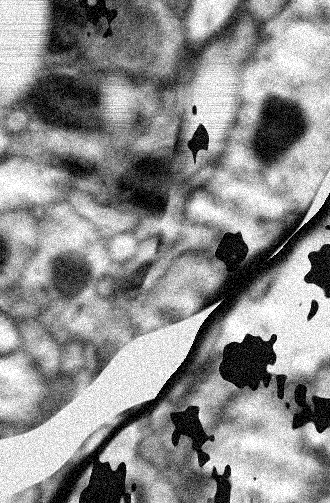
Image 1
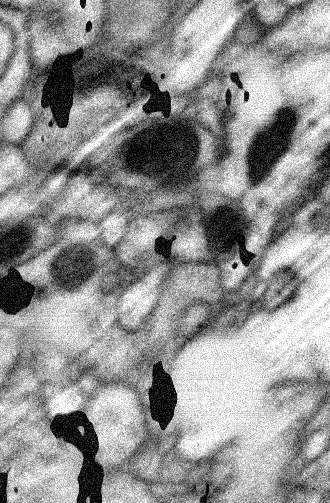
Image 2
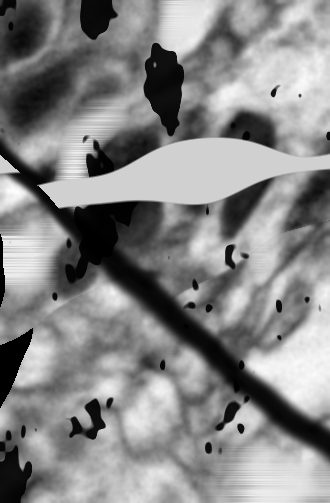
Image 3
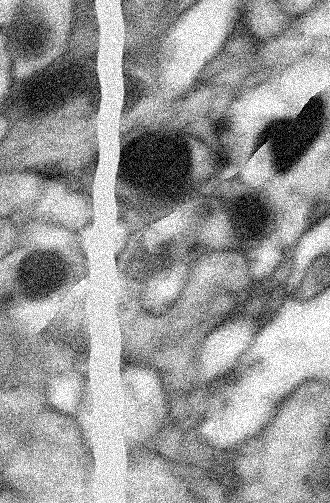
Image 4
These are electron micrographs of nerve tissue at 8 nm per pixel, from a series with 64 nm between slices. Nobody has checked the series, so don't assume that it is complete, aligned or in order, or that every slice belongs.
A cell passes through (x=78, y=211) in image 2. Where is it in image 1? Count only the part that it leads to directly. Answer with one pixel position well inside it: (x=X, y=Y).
(x=112, y=222)

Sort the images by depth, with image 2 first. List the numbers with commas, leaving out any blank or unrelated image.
2, 4, 3, 1

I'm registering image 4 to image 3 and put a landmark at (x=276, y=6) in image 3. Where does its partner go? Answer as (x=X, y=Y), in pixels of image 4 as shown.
(x=298, y=16)

